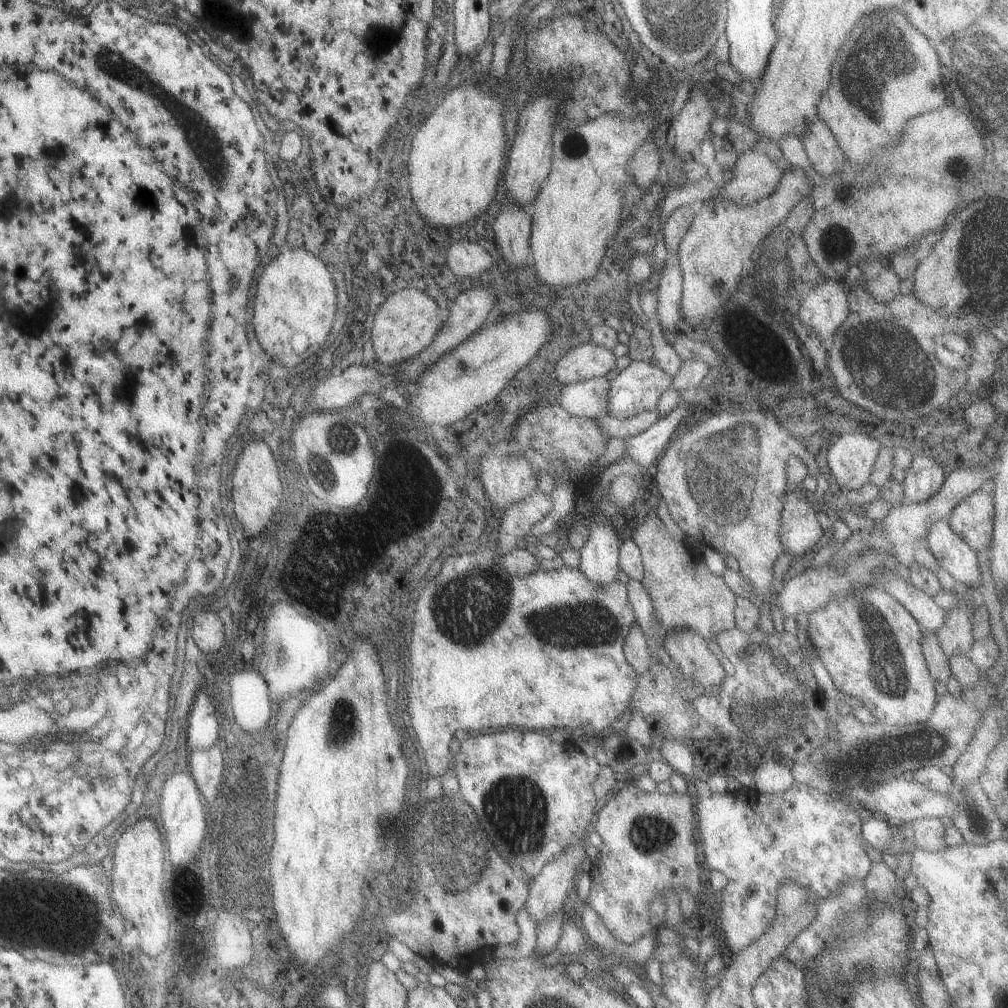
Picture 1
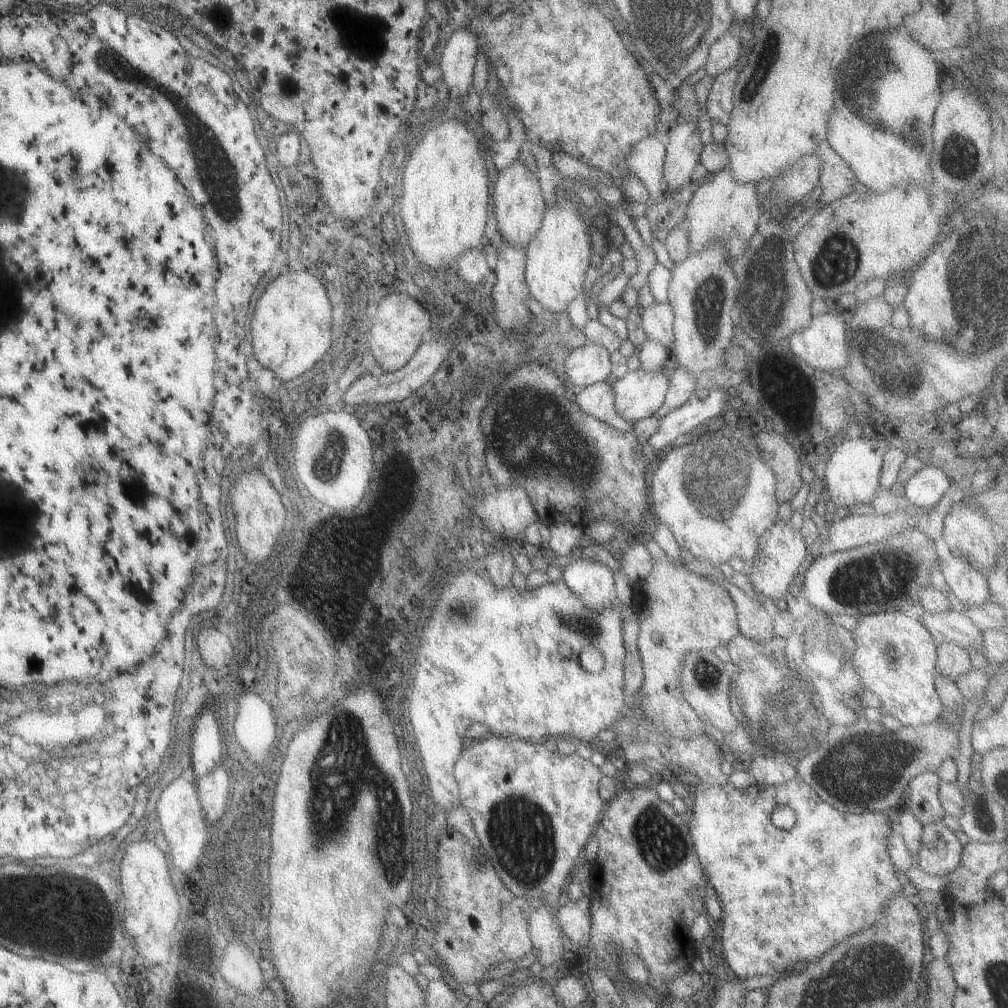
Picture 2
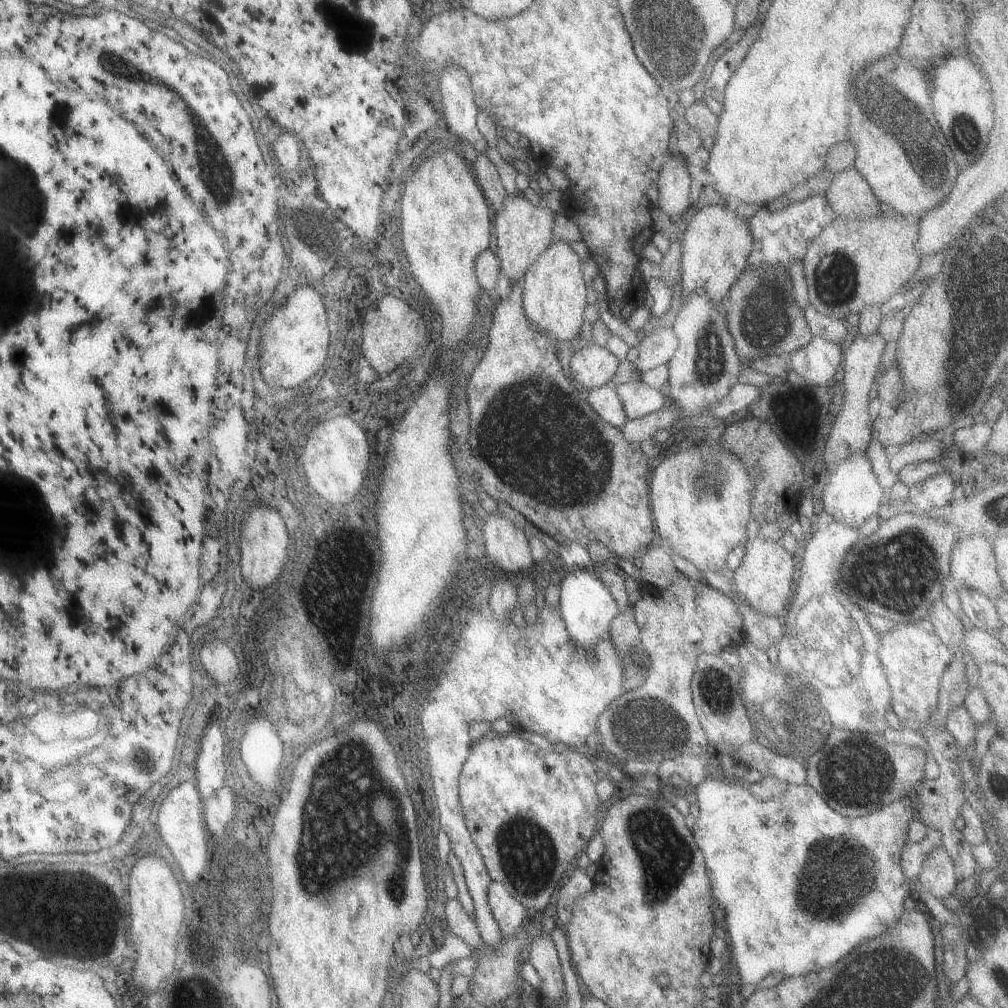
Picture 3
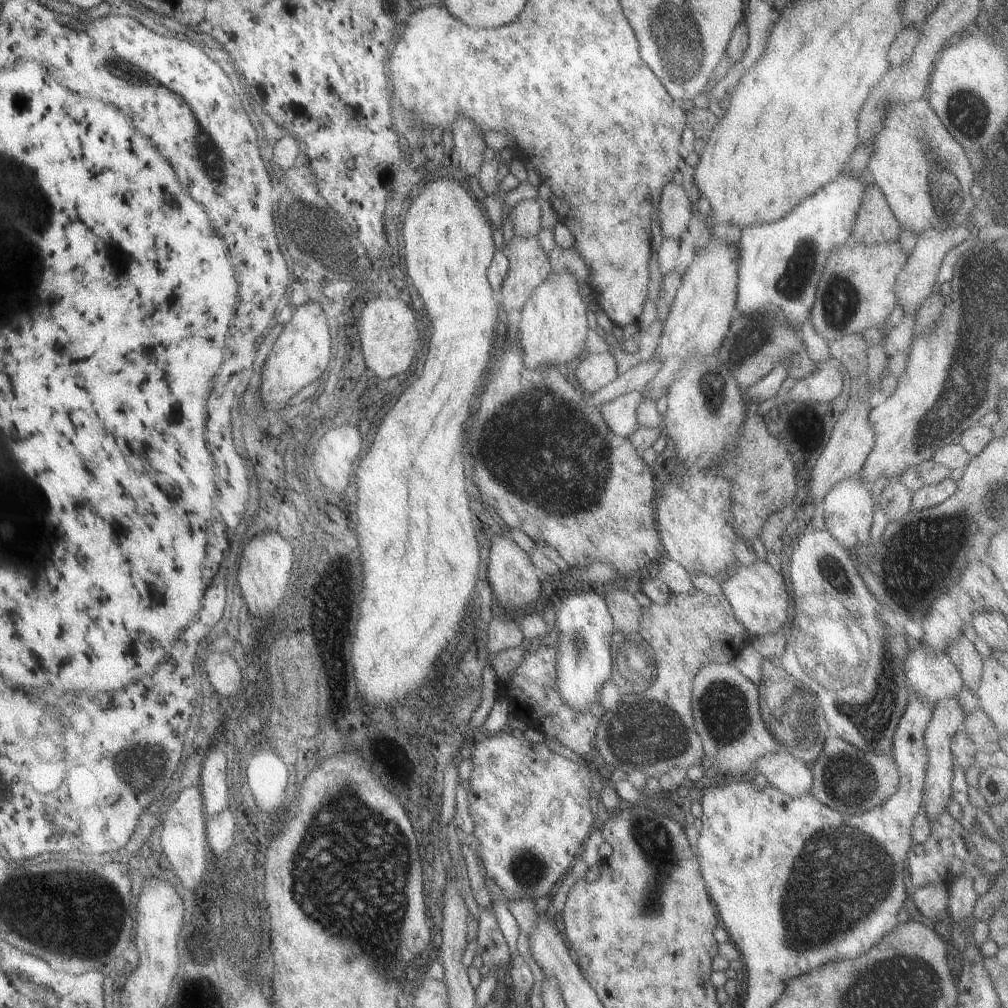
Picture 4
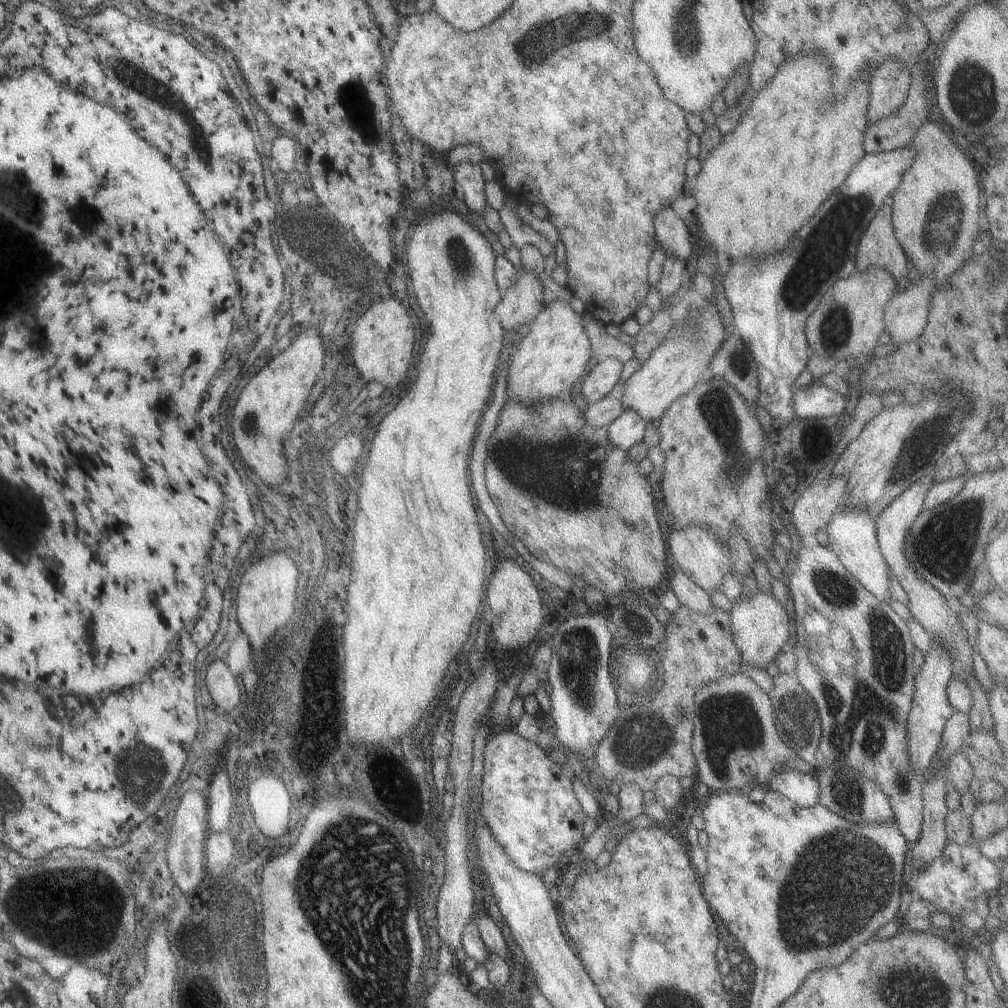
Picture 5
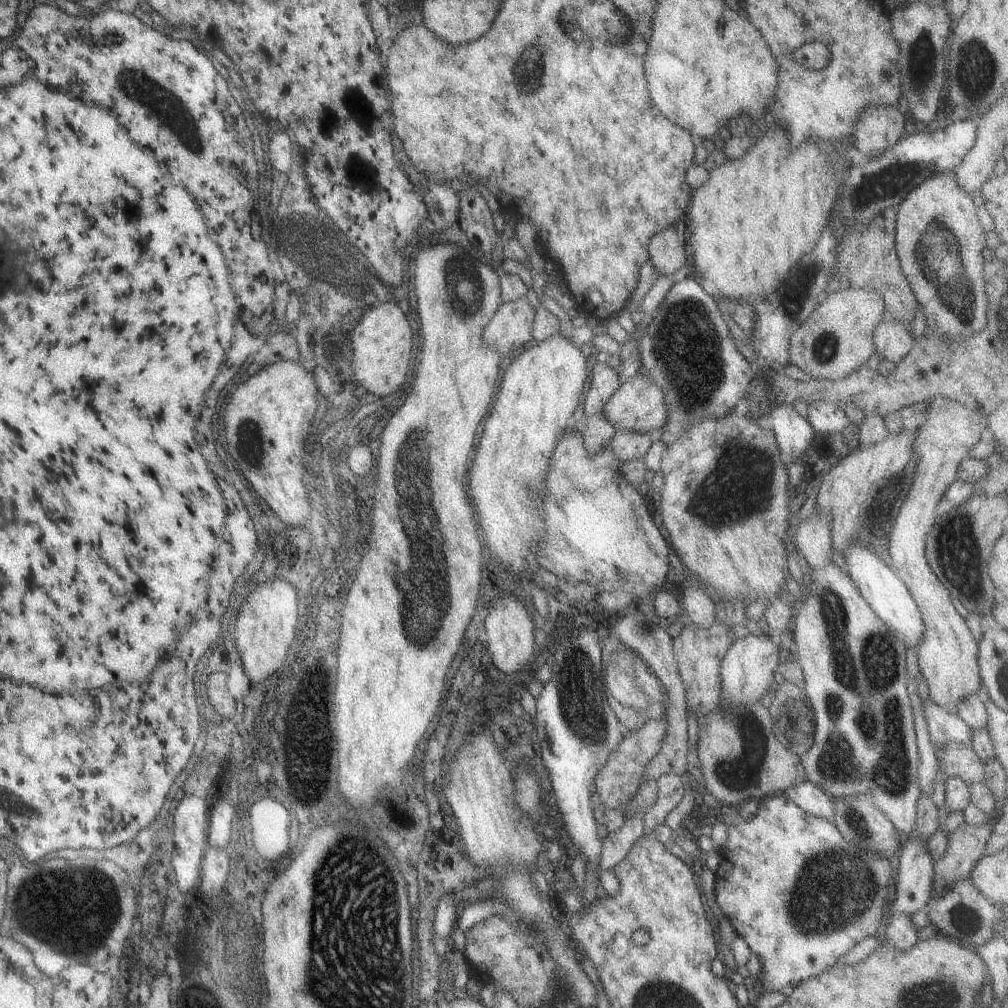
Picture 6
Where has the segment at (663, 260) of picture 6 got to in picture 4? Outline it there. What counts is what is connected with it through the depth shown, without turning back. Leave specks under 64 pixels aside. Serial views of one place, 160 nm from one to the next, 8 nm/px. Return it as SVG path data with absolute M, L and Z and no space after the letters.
M667 184L663 188L657 212L663 238L677 241L687 237L687 223L690 219L689 200L679 186Z

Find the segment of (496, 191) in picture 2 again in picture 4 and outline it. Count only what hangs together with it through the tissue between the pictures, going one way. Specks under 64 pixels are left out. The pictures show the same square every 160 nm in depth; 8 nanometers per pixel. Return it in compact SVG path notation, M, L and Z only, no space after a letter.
M512 234L509 242L505 243L503 252L507 256L508 269L498 291L501 294L499 308L502 315L506 315L512 310L520 311L531 296L532 290L539 286L551 272L547 255L539 248L537 237L521 238Z

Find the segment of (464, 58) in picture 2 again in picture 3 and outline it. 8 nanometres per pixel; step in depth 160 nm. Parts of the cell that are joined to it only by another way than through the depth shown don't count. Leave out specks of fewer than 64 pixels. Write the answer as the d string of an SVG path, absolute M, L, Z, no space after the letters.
M449 66L439 78L441 110L451 136L459 140L463 150L470 156L483 153L486 142L475 128L475 106L471 100L469 78L461 68Z

